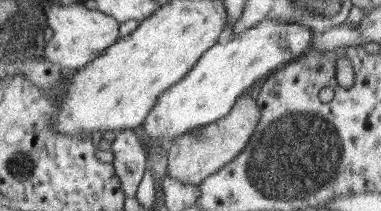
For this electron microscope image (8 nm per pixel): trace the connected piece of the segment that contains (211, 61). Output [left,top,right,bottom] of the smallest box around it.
[144,19,312,144]

